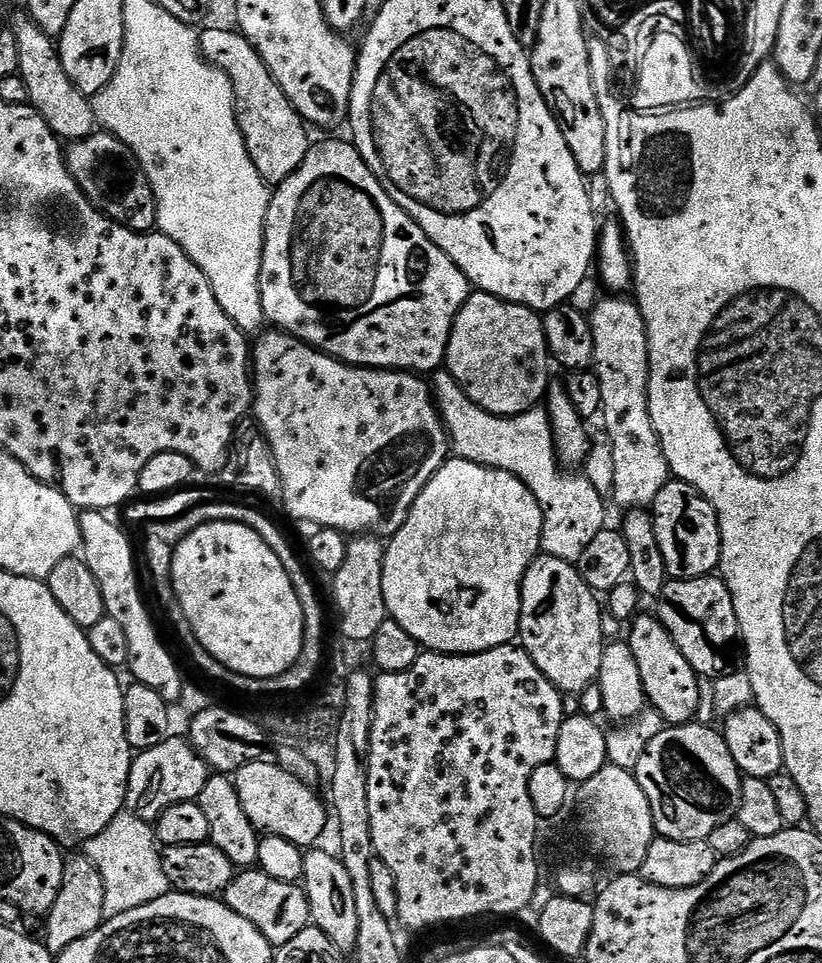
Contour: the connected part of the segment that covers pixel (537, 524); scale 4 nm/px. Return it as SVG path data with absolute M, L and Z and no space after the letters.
M449 458L444 461L444 465L434 474L434 478L430 478L430 482L426 482L426 486L422 490L422 494L418 494L418 498L414 502L414 506L408 512L406 522L402 522L402 526L387 541L384 550L384 565L382 566L382 594L386 598L386 606L388 607L388 615L391 619L398 622L398 626L402 626L402 630L406 630L406 634L410 634L410 638L414 638L420 643L421 649L430 652L442 652L445 656L473 656L475 652L485 652L491 648L502 648L511 645L513 641L520 635L520 583L524 580L526 570L532 564L537 556L541 555L540 535L542 534L542 506L538 506L538 502L534 498L534 494L530 494L530 490L521 480L514 478L514 474L510 474L501 468L487 468L481 464L475 464L469 460L459 458Z

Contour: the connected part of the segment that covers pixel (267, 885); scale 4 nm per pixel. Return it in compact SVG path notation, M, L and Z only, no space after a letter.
M259 870L241 871L222 893L222 899L230 910L234 910L234 914L242 914L246 922L254 922L254 926L258 926L258 930L262 930L274 946L290 942L294 934L302 934L312 919L308 895L299 883L278 882L278 878L270 878L270 874Z

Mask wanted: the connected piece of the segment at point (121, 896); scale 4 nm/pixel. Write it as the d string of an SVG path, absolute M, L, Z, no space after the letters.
M130 811L119 812L105 830L82 845L82 852L102 874L106 889L103 906L105 919L117 917L126 910L152 902L171 891L169 878L162 867L162 854L155 839L153 825Z

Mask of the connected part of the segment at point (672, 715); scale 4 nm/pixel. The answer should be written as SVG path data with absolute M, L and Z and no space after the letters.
M640 614L631 621L626 632L626 643L634 650L634 658L638 662L638 674L642 674L642 686L647 703L662 714L665 725L691 724L697 719L696 711L700 708L701 677L686 662L682 650L670 638L670 634L662 626L655 615Z

